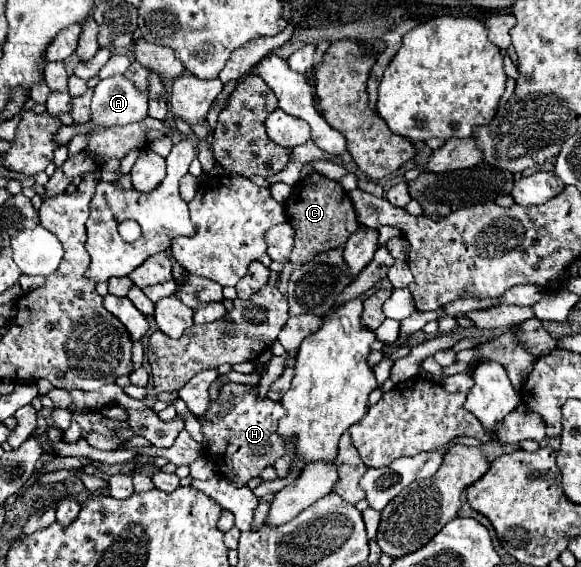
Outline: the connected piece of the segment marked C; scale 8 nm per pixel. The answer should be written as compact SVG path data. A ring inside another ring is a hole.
M318 172L300 180L284 206L288 220L296 232L294 250L290 254L292 264L306 264L324 250L344 248L348 236L360 226L348 192L342 190L342 186L336 180L330 180Z

